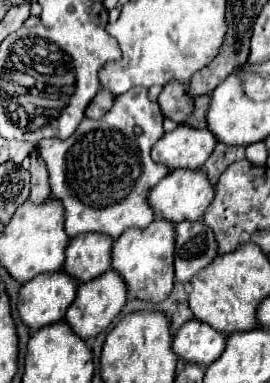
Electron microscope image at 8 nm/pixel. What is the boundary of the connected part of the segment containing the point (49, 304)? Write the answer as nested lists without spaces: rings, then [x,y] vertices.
[[[66,272],[40,274],[26,282],[18,294],[18,316],[36,332],[48,324],[64,320],[66,308],[76,296],[76,282]]]

